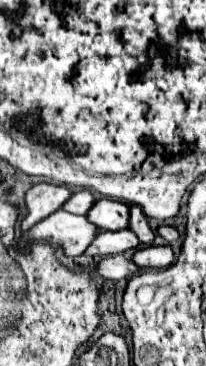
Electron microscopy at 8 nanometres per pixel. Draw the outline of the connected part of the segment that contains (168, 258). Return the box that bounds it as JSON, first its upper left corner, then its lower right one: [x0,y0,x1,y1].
[132,245,174,269]

